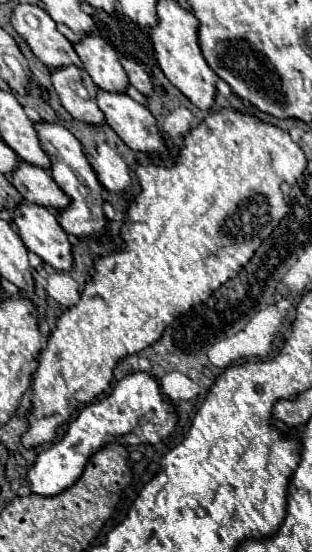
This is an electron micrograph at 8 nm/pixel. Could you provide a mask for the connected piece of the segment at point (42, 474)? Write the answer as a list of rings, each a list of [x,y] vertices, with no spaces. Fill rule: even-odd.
[[[134,372],[116,382],[110,396],[88,404],[80,410],[78,418],[70,424],[66,436],[38,454],[36,464],[28,470],[28,482],[32,492],[40,496],[54,496],[70,488],[82,474],[88,458],[102,450],[106,444],[118,442],[124,446],[158,444],[170,436],[176,428],[176,406],[160,394],[160,384],[148,372]],[[138,428],[138,432],[134,432]]]

